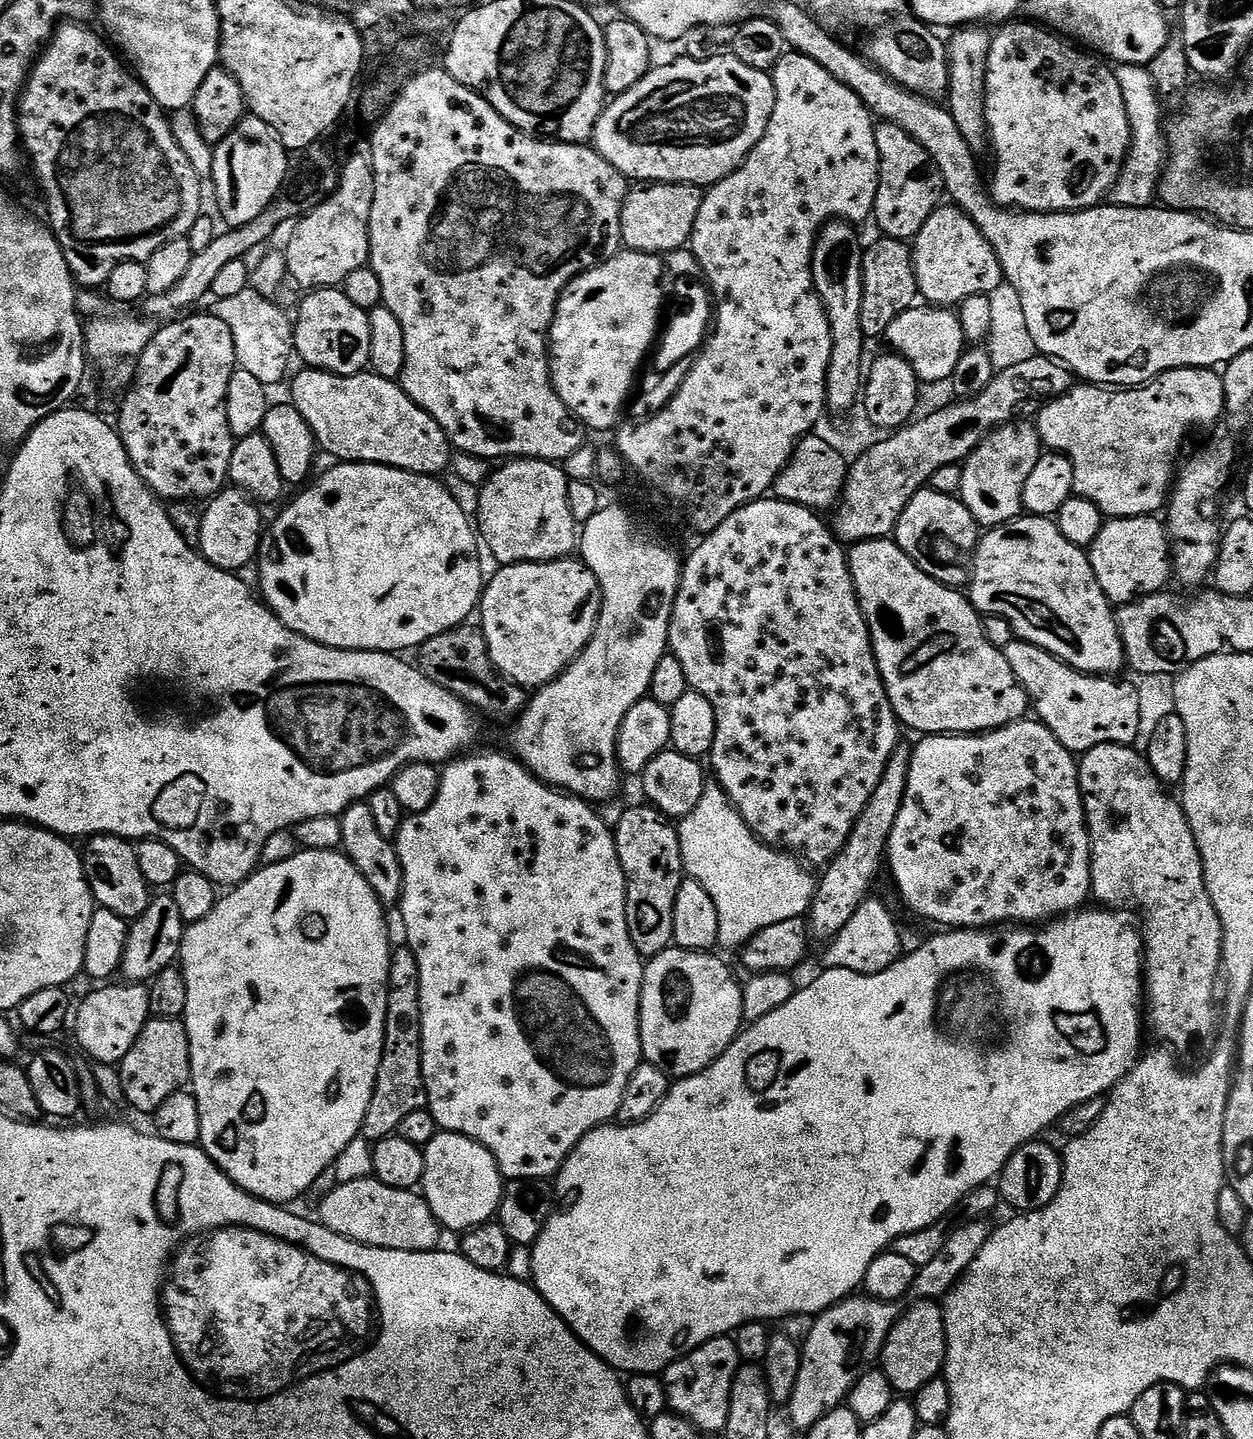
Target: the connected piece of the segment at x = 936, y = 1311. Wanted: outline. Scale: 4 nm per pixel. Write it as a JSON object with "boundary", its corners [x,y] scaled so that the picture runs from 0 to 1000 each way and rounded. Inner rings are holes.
{"boundary":[[[734,903],[725,912],[724,910],[710,924],[701,948],[713,966],[718,969],[729,969],[739,963],[739,960],[748,958],[753,954],[754,941],[753,908],[742,903]]]}

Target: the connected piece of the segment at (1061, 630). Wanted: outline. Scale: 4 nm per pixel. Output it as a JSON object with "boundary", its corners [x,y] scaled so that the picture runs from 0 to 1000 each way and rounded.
{"boundary":[[[815,357],[804,364],[788,368],[774,386],[771,413],[783,429],[803,429],[813,444],[835,452],[861,467],[887,471],[898,466],[897,450],[888,420],[885,420],[879,407],[876,407],[876,402],[873,402],[868,383],[851,375],[842,361]]]}

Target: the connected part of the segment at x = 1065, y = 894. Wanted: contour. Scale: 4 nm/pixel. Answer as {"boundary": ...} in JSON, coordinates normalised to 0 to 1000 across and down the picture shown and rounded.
{"boundary":[[[818,499],[811,500],[809,502],[804,503],[799,506],[795,506],[792,509],[783,509],[781,510],[741,510],[732,514],[734,515],[730,515],[728,521],[726,535],[723,541],[723,550],[720,555],[720,560],[717,563],[717,568],[713,568],[713,577],[710,577],[707,593],[708,603],[712,603],[712,609],[715,611],[715,617],[718,619],[718,623],[721,625],[722,630],[726,633],[732,634],[733,636],[738,637],[739,639],[750,642],[747,644],[756,644],[760,646],[765,646],[767,645],[781,645],[785,646],[792,644],[827,644],[831,641],[836,641],[845,637],[847,635],[863,632],[866,629],[864,628],[865,625],[869,625],[872,618],[872,586],[868,582],[868,574],[865,568],[865,555],[862,552],[862,534],[860,526],[856,523],[852,523],[851,518],[848,518],[844,516],[844,513],[841,513],[841,510],[837,506],[826,499]]]}

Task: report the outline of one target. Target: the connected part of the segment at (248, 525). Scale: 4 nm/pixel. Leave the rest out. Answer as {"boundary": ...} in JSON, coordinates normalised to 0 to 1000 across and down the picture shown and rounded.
{"boundary":[[[182,338],[168,345],[165,348],[164,352],[160,359],[160,377],[158,379],[160,386],[164,387],[171,393],[174,393],[181,397],[189,398],[192,395],[202,391],[208,383],[208,374],[209,372],[209,364],[208,367],[208,354],[204,348],[200,347],[196,342],[191,342],[188,339]]]}

